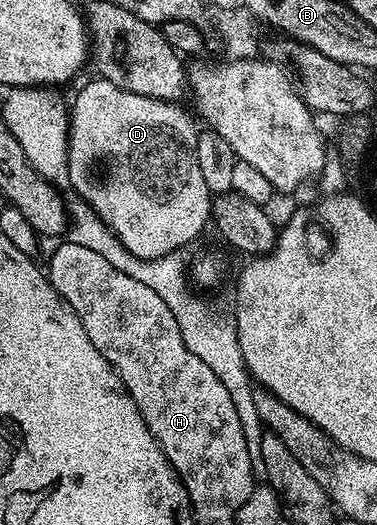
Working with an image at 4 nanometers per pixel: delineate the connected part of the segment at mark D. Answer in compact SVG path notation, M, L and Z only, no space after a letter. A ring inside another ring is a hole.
M94 79L72 100L69 105L70 129L68 131L68 179L70 188L79 192L78 200L86 203L97 216L108 225L121 239L121 243L134 257L143 261L152 261L170 253L182 250L182 245L187 245L203 228L208 228L211 221L211 203L213 195L209 187L205 187L205 179L201 175L201 163L197 163L197 139L199 133L191 122L191 117L182 109L182 104L173 101L162 101L149 95L137 95L133 91L125 91L114 86L112 82Z

